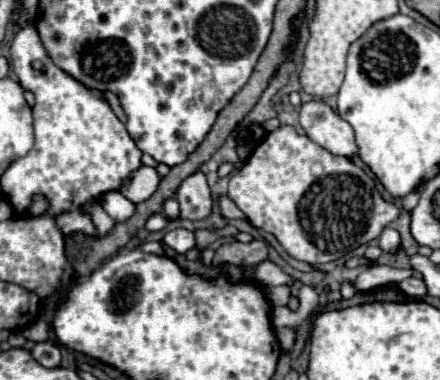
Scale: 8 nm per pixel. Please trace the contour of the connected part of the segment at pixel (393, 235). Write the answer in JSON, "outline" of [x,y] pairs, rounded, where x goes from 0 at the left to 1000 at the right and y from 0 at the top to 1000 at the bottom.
{"outline":[[[875,600],[875,605],[866,611],[866,621],[861,621],[861,653],[866,653],[870,663],[902,668],[907,647],[911,647],[911,621],[907,621],[907,611],[893,605],[893,600]]]}

